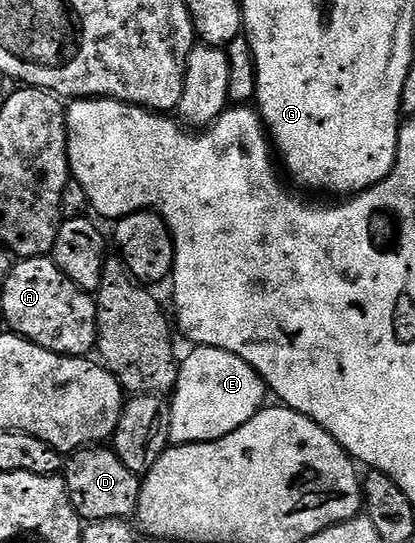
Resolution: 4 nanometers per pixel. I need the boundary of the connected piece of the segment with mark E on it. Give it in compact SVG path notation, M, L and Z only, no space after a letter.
M196 346L188 355L183 355L179 363L180 371L176 388L170 395L170 428L168 429L168 441L173 446L189 446L195 442L213 442L246 424L259 410L266 405L266 387L264 380L246 360L226 352L222 348L213 346Z

